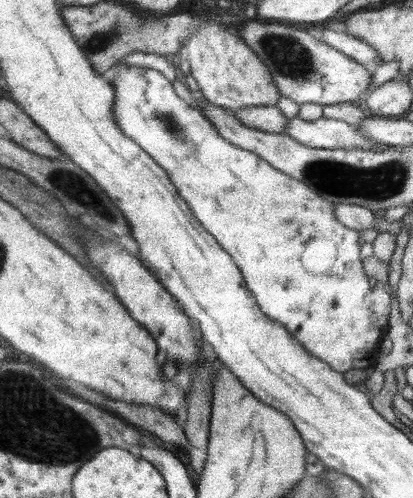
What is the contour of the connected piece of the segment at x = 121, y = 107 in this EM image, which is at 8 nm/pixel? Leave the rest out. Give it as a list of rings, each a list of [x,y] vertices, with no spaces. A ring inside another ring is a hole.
[[[120,61],[113,70],[114,85],[114,104],[112,104],[112,117],[116,121],[116,125],[120,127],[120,131],[124,133],[126,138],[132,139],[140,149],[144,149],[168,175],[168,179],[172,181],[172,185],[176,187],[178,195],[185,199],[192,211],[192,215],[198,219],[200,225],[212,234],[216,241],[222,246],[222,249],[230,255],[232,261],[240,269],[246,287],[254,295],[254,299],[263,315],[268,315],[275,319],[280,325],[284,326],[293,339],[296,339],[303,345],[311,355],[324,363],[328,363],[329,367],[337,373],[344,374],[354,370],[362,372],[370,367],[374,367],[380,357],[381,342],[388,327],[388,318],[390,318],[390,310],[392,310],[392,297],[390,297],[389,283],[376,284],[370,282],[370,279],[364,273],[363,260],[360,255],[360,233],[356,230],[344,227],[336,217],[334,217],[334,207],[332,203],[326,199],[322,199],[313,189],[306,187],[304,183],[297,179],[292,179],[289,175],[278,171],[264,159],[260,159],[258,155],[244,148],[236,147],[223,139],[218,130],[212,126],[210,120],[204,116],[199,110],[192,108],[184,99],[181,99],[174,88],[172,82],[168,81],[162,73],[155,69],[147,67],[130,66]]]

